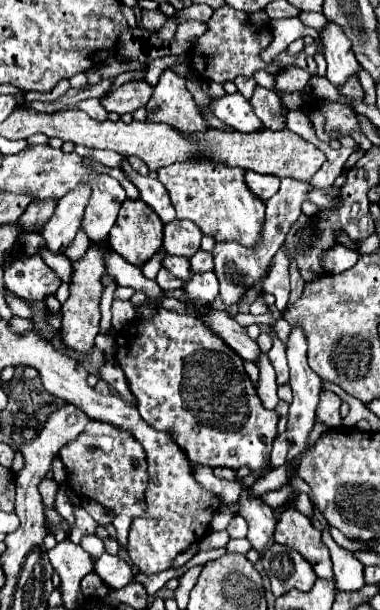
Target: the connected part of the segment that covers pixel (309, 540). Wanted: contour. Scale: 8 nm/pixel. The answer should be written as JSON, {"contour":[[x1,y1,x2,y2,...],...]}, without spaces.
{"contour":[[292,491,284,513,278,517,276,531,274,531,274,541,280,545,288,545,302,553,302,557,312,563,314,573,318,579,334,579,332,573,332,561,330,561,330,551,322,541,322,533,312,525,312,521,302,515,294,507,294,499,298,497,300,491]]}

